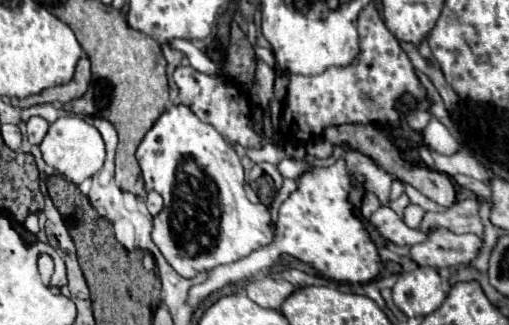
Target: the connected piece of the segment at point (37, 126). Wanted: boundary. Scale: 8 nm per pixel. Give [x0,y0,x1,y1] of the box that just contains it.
[27,116,49,144]

